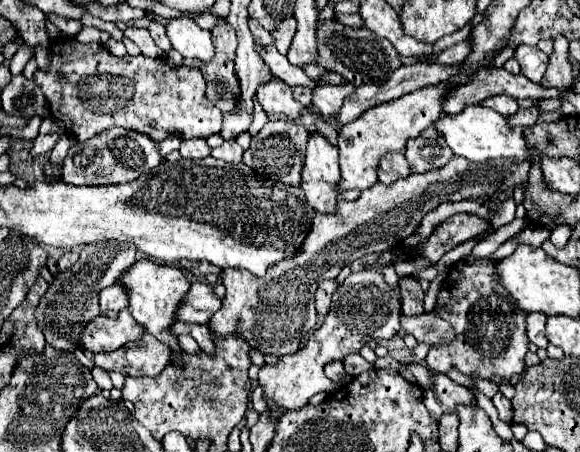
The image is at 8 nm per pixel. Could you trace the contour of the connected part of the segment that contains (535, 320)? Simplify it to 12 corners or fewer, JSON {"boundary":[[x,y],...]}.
{"boundary":[[546,314],[526,316],[526,334],[532,344],[546,348]]}

